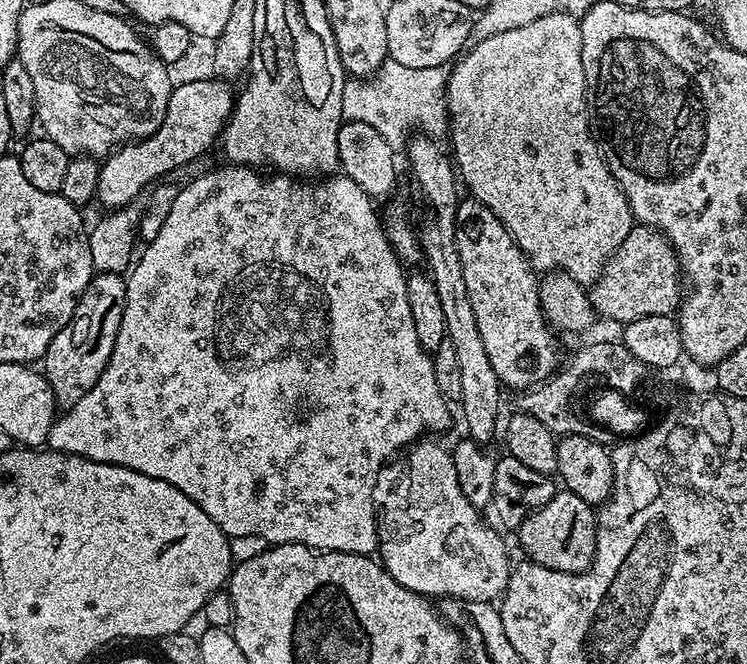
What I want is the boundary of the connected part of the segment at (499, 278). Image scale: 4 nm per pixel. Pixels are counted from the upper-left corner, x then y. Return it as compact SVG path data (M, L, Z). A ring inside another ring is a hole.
M475 198L461 199L456 206L456 245L462 262L462 274L466 278L466 290L470 294L470 306L474 306L474 318L478 318L478 334L486 345L486 355L501 385L527 390L544 383L557 371L556 339L540 305L538 272L532 269L533 261L516 244L506 226Z

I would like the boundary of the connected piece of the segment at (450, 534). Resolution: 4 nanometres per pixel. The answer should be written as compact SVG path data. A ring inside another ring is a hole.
M424 438L419 442L411 445L408 456L408 481L404 484L404 497L401 498L400 504L396 504L393 508L383 509L382 515L379 517L378 523L380 526L380 543L378 545L378 556L382 561L385 570L387 570L395 580L399 582L403 588L416 592L418 595L425 598L447 598L453 596L459 600L486 600L496 602L504 595L504 591L508 589L508 577L510 575L510 563L508 564L508 548L504 545L504 540L483 520L481 509L469 502L466 494L462 494L462 486L458 484L458 470L454 466L454 458L451 451L446 447L443 448L439 444L439 439Z

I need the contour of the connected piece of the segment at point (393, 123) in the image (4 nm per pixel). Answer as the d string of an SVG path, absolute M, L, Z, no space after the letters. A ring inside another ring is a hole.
M392 59L385 60L376 72L367 78L352 78L345 83L342 94L342 117L345 121L366 122L378 130L378 134L393 146L403 145L417 130L440 142L449 135L447 67L431 66L430 69L410 69Z

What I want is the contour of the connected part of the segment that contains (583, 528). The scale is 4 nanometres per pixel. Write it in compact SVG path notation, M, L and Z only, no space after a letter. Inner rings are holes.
M557 490L546 506L530 514L530 518L519 526L520 544L528 555L525 557L555 572L588 571L596 556L596 517L593 505L578 498L578 494Z

